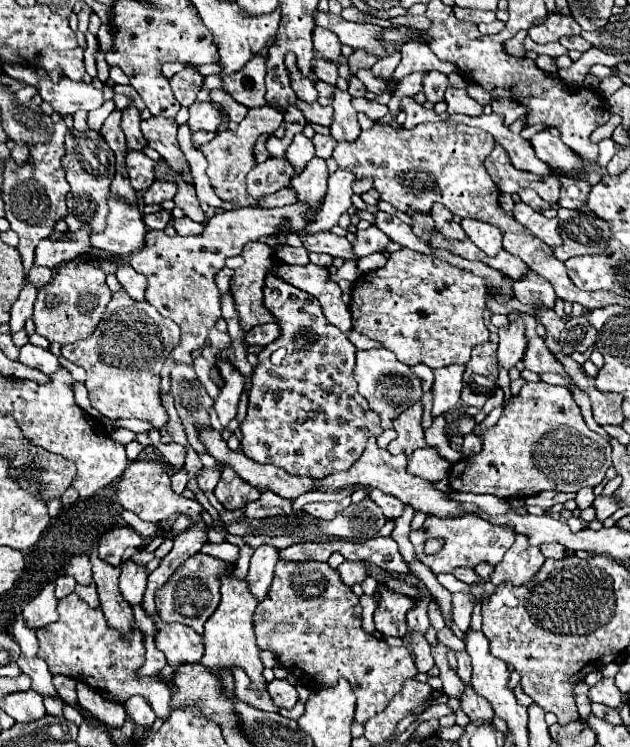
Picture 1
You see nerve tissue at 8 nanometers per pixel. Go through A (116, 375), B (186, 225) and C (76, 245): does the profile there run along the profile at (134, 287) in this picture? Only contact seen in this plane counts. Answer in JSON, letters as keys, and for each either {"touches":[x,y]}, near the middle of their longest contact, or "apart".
{"A":{"touches":[132,297]},"B":"apart","C":"apart"}

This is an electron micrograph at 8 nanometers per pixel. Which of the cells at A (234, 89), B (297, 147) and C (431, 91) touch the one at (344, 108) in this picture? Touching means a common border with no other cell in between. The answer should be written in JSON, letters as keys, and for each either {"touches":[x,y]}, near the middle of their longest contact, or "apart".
{"A":"apart","B":"apart","C":"apart"}

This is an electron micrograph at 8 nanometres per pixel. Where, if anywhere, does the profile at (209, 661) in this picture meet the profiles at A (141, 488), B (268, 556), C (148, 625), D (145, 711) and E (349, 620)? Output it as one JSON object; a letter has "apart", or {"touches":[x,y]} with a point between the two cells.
{"A":"apart","B":{"touches":[250,592]},"C":"apart","D":"apart","E":{"touches":[253,628]}}

